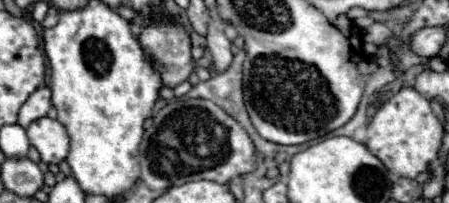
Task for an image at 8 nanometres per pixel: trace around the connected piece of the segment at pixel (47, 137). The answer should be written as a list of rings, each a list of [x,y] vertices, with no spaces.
[[[42,117],[28,127],[30,145],[38,149],[44,163],[62,163],[70,151],[70,137],[66,127],[50,117]]]

